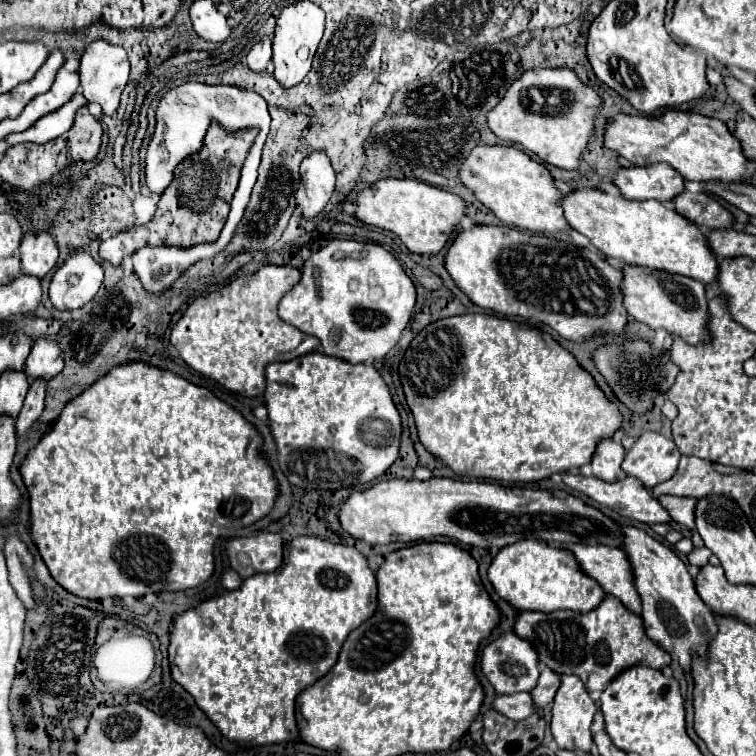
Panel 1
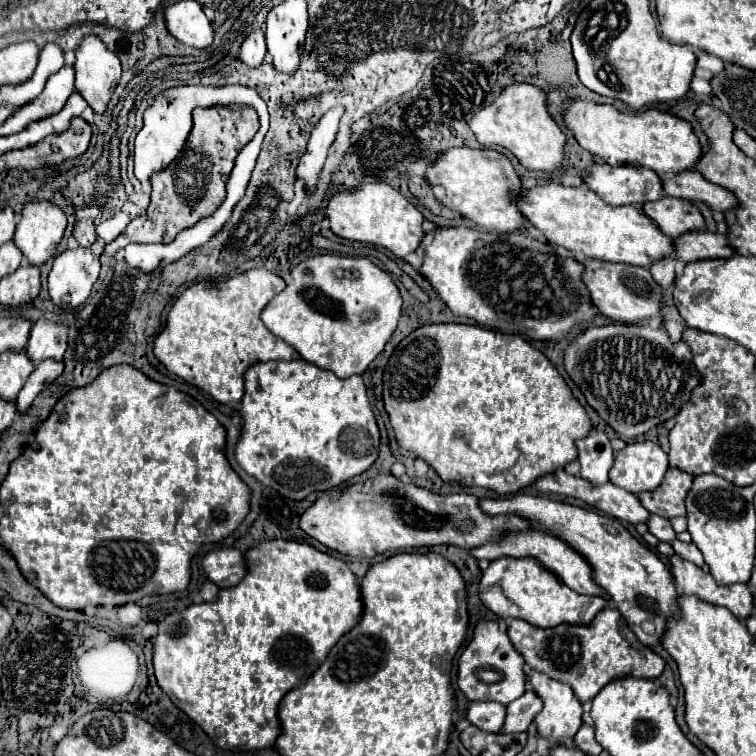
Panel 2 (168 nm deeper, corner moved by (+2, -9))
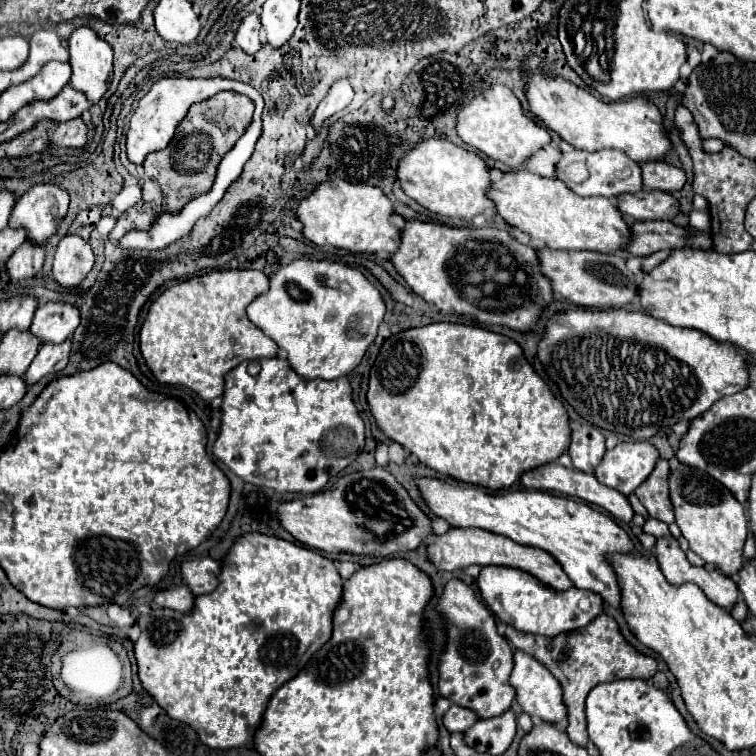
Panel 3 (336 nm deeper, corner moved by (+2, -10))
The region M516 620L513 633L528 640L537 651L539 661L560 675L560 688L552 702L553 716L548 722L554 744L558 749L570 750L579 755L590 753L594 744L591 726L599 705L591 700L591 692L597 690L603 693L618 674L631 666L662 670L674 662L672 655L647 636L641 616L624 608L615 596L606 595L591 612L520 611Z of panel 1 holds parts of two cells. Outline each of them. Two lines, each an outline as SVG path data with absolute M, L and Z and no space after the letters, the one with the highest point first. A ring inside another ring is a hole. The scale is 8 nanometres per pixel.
M606 595L591 612L520 611L516 620L513 633L531 643L540 662L559 675L577 676L590 693L596 690L603 693L618 674L631 666L662 670L674 662L672 655L647 636L641 616L624 608L615 596Z
M560 675L560 688L557 690L551 709L552 717L548 722L548 729L552 732L555 739L554 744L558 749L570 750L579 755L582 753L590 753L594 744L591 726L595 713L599 709L599 705L591 700L590 692L587 691L583 681L574 675Z

